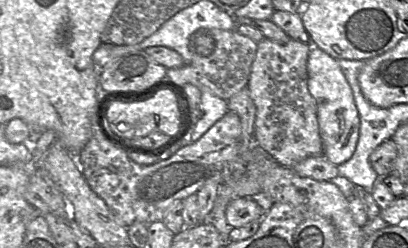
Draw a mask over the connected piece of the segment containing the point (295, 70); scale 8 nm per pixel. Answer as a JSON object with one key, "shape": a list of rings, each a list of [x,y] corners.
{"shape":[[[263,38],[257,43],[257,52],[252,63],[247,88],[256,107],[254,140],[279,165],[293,168],[308,157],[324,156],[323,144],[319,133],[316,103],[308,90],[307,61],[312,43],[290,39],[276,42]]]}

